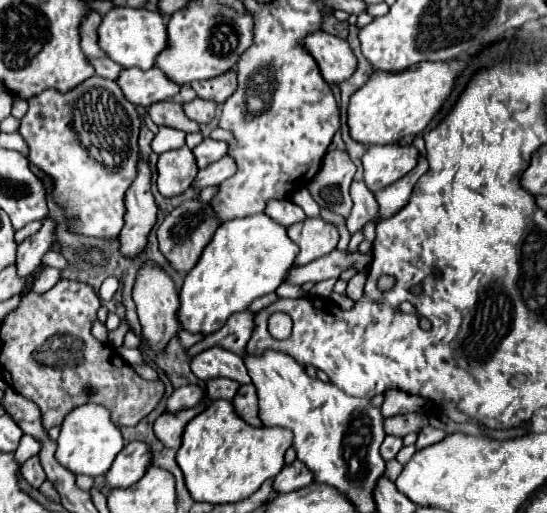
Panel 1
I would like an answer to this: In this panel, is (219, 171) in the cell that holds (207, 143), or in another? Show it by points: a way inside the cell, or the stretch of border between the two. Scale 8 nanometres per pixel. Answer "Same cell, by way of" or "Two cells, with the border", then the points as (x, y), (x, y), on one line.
Two cells, with the border (198, 170), (207, 168), (210, 164), (217, 162), (218, 160), (220, 160), (220, 158), (223, 158), (225, 155), (227, 155)

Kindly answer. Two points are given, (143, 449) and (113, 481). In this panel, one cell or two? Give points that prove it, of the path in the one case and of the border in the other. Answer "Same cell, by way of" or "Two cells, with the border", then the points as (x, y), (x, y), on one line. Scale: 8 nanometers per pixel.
Same cell, by way of (135, 456), (135, 475)

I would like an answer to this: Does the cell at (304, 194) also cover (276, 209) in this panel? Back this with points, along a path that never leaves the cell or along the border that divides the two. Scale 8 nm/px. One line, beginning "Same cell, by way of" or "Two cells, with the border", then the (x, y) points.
Two cells, with the border (290, 198), (291, 201), (294, 202), (294, 204), (297, 204), (298, 206), (300, 206), (300, 208), (302, 208), (302, 210), (304, 210), (307, 217)

